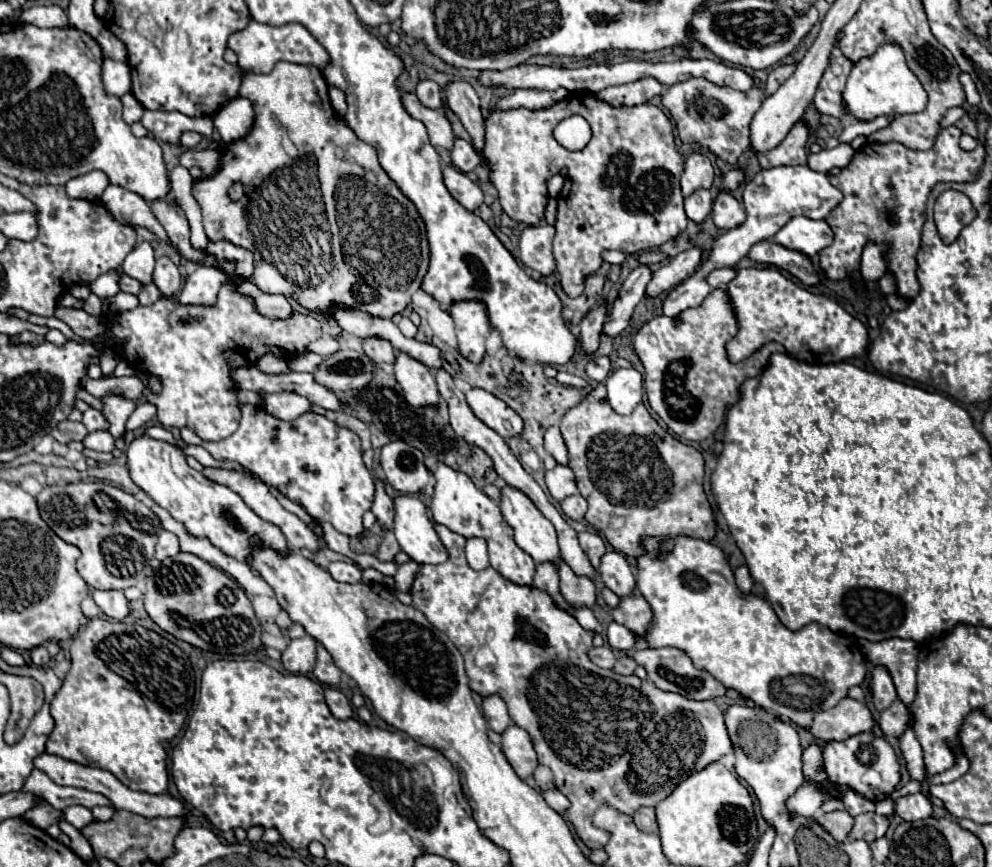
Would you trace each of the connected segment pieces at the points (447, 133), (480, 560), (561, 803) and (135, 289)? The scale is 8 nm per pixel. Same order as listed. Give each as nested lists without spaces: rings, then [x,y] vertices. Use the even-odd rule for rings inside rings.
[[[413,93],[403,95],[403,107],[407,109],[407,113],[411,117],[425,123],[433,147],[451,149],[451,143],[455,143],[455,133],[451,129],[451,123],[447,121],[443,109],[427,109],[427,107],[423,107]]]
[[[467,539],[465,545],[465,556],[469,565],[473,569],[485,569],[489,565],[489,559],[487,559],[487,545],[483,539]]]
[[[547,789],[547,791],[543,791],[543,797],[545,797],[545,801],[547,801],[557,813],[563,813],[563,811],[569,807],[569,799],[567,799],[563,793],[559,793],[557,789]]]
[[[121,273],[121,275],[119,275],[119,289],[121,289],[121,291],[127,291],[127,293],[137,295],[137,293],[139,293],[139,289],[141,289],[141,283],[139,283],[137,279],[131,279],[129,275]]]

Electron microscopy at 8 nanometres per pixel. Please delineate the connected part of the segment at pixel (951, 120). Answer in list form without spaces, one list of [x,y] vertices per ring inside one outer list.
[[[953,107],[953,109],[949,109],[947,111],[947,115],[941,119],[941,129],[945,129],[945,127],[949,127],[949,125],[955,125],[963,115],[967,115],[969,111],[965,111],[963,107]]]

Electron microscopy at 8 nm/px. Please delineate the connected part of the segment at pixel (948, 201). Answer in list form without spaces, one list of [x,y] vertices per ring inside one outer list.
[[[943,191],[935,201],[935,225],[945,244],[951,244],[959,231],[975,219],[975,207],[961,191]]]

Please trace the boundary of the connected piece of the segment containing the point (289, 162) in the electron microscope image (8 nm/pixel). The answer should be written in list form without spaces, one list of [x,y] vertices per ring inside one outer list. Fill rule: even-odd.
[[[279,61],[271,73],[247,73],[243,77],[243,85],[239,89],[239,95],[253,101],[255,105],[255,123],[253,129],[249,131],[247,137],[233,141],[227,145],[223,159],[221,159],[221,171],[217,171],[211,179],[199,179],[193,183],[193,197],[197,199],[201,211],[203,211],[203,227],[209,239],[227,239],[235,245],[247,247],[251,249],[257,257],[255,257],[255,271],[251,275],[251,283],[255,283],[263,293],[283,293],[283,295],[293,295],[305,309],[317,309],[317,311],[327,311],[331,305],[335,303],[343,303],[347,307],[355,307],[361,311],[367,311],[369,315],[377,315],[377,317],[387,317],[391,319],[395,313],[401,313],[409,303],[411,303],[411,295],[421,289],[423,283],[423,275],[427,273],[427,263],[429,263],[429,243],[427,243],[427,229],[425,223],[415,207],[415,203],[411,203],[411,199],[407,199],[399,187],[395,187],[395,181],[383,171],[383,167],[379,167],[379,159],[375,155],[375,149],[369,143],[363,143],[355,131],[351,131],[351,127],[347,127],[347,123],[335,113],[335,109],[329,103],[329,95],[327,95],[327,81],[323,77],[323,73],[317,67],[311,65],[297,65],[297,63],[289,63],[289,61]],[[285,143],[293,143],[295,151],[287,151]],[[233,181],[241,181],[245,187],[245,197],[237,203],[233,203],[227,197],[227,189],[231,187]],[[327,237],[331,239],[331,247],[333,247],[333,255],[331,255],[331,267],[327,271]]]

